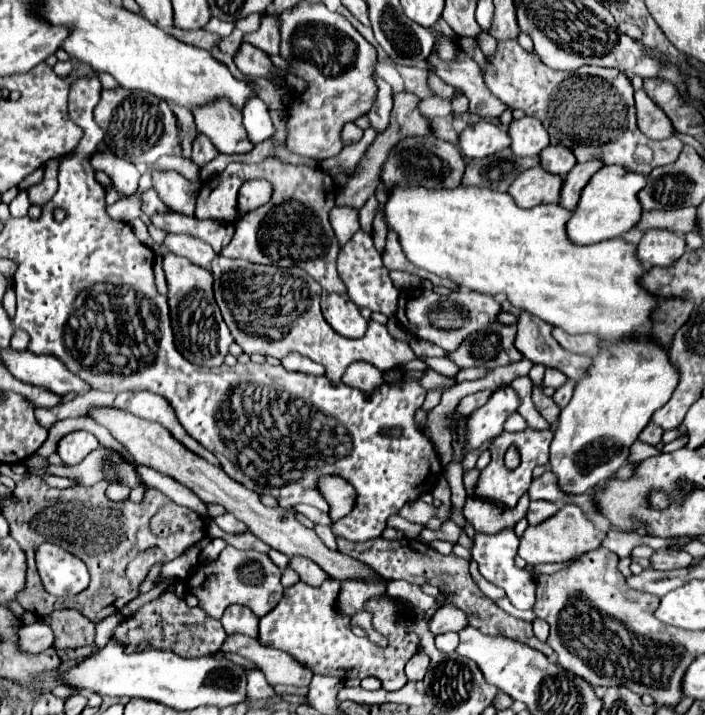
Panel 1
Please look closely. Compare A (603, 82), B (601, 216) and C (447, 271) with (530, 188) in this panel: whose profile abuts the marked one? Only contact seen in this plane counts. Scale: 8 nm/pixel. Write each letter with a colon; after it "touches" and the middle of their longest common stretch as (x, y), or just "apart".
A: apart
B: apart
C: touches (530, 207)

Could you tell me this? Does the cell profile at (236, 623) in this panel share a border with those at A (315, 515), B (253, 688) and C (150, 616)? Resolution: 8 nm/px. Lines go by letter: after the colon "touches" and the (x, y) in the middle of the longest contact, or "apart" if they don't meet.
A: apart
B: apart
C: touches (223, 627)

